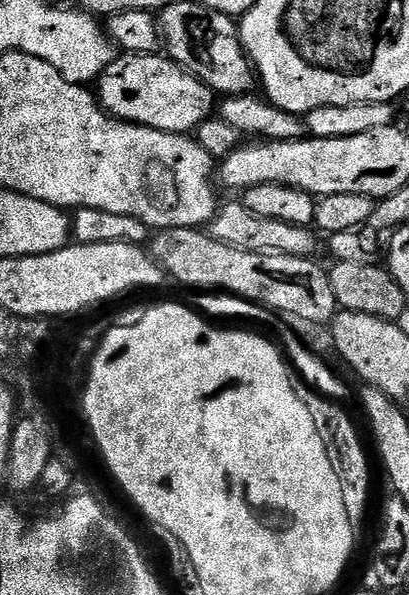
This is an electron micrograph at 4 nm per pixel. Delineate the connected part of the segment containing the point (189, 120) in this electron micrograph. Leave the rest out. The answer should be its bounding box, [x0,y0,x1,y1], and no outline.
[97,53,217,135]

